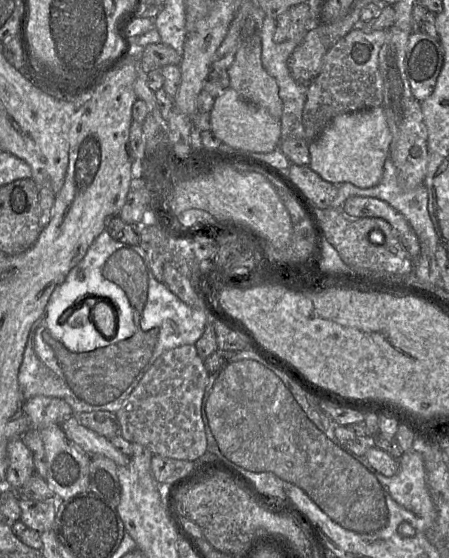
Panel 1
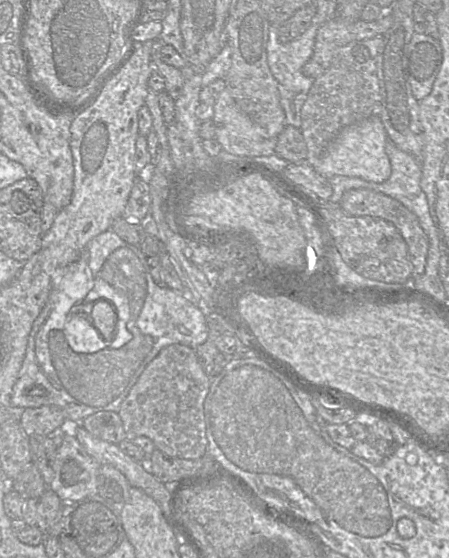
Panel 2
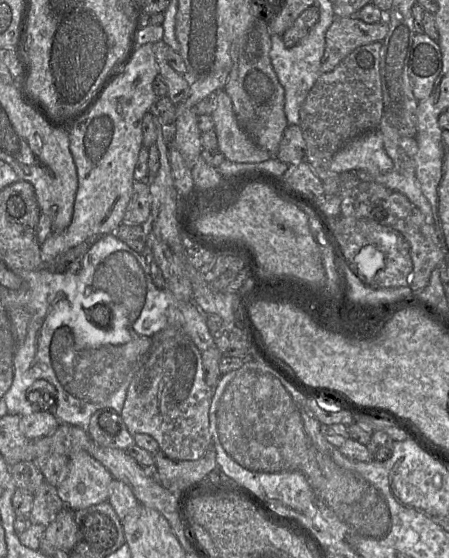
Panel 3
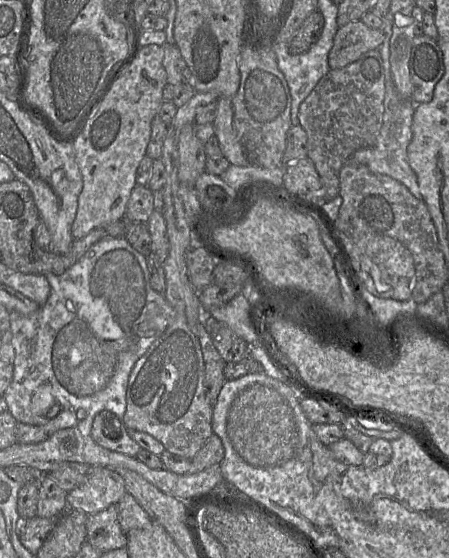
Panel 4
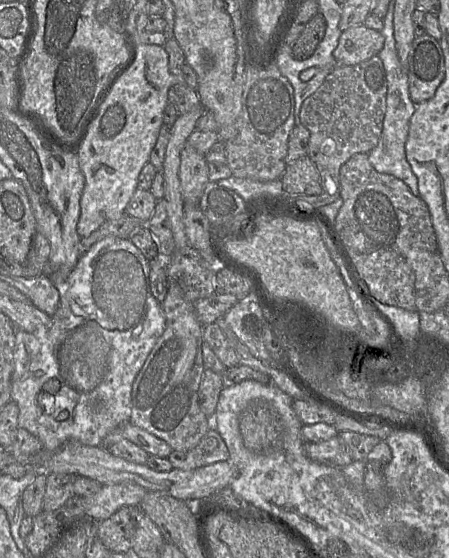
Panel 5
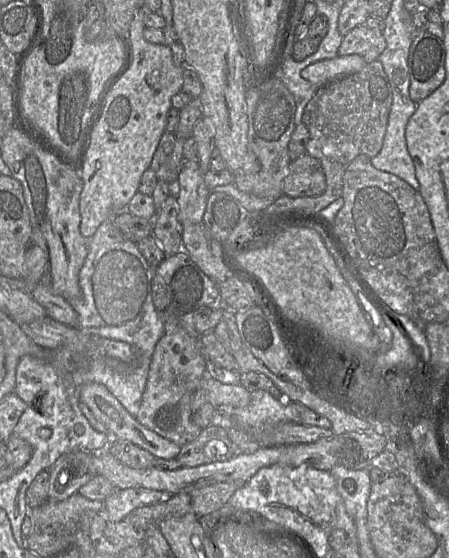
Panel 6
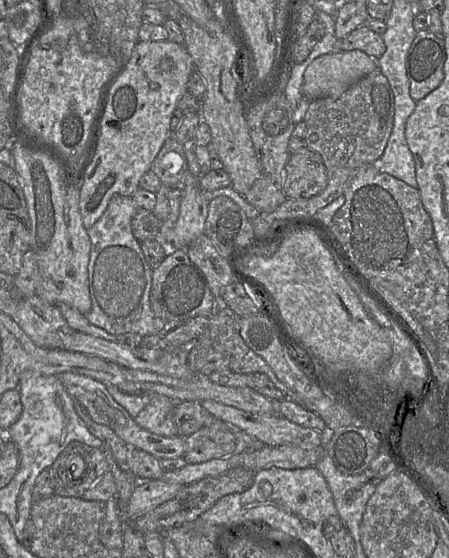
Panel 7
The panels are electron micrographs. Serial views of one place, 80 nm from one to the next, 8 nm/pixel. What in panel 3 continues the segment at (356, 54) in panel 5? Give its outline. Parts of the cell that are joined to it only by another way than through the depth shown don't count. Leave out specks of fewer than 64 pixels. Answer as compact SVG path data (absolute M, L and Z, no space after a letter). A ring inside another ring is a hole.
M335 17L325 35L321 74L334 70L356 48L382 42L388 31L385 21L368 24L357 17Z

